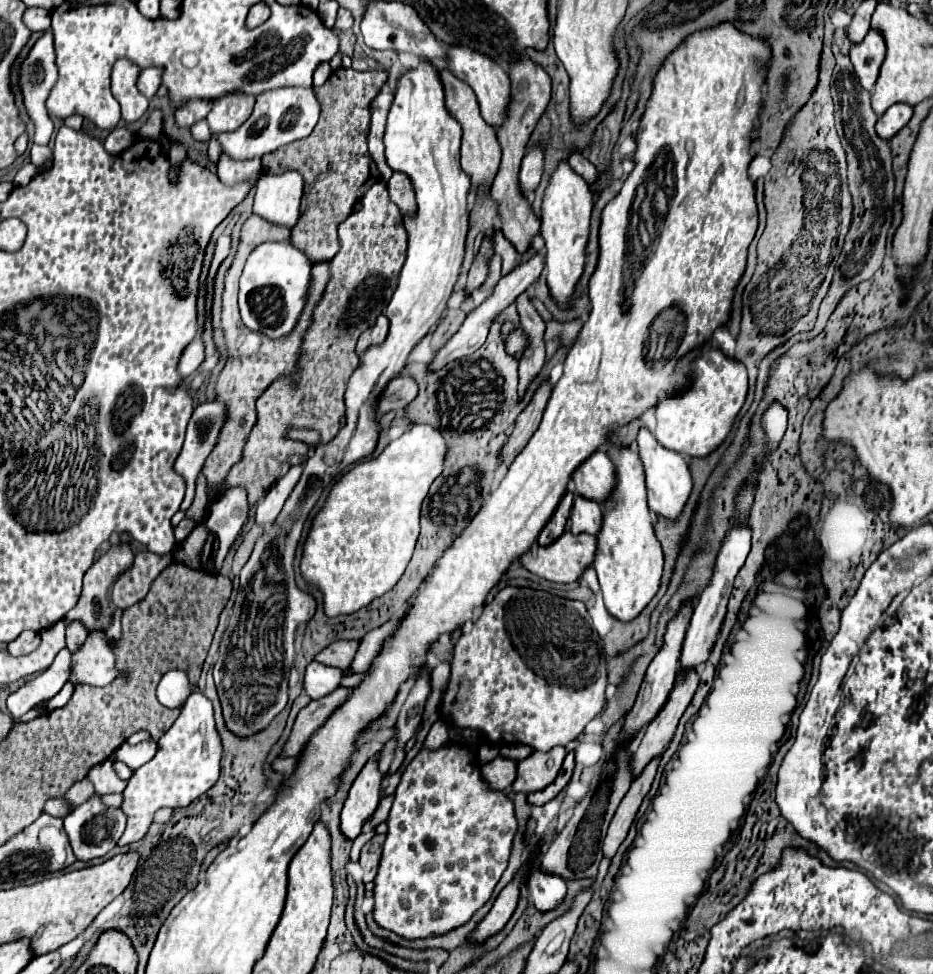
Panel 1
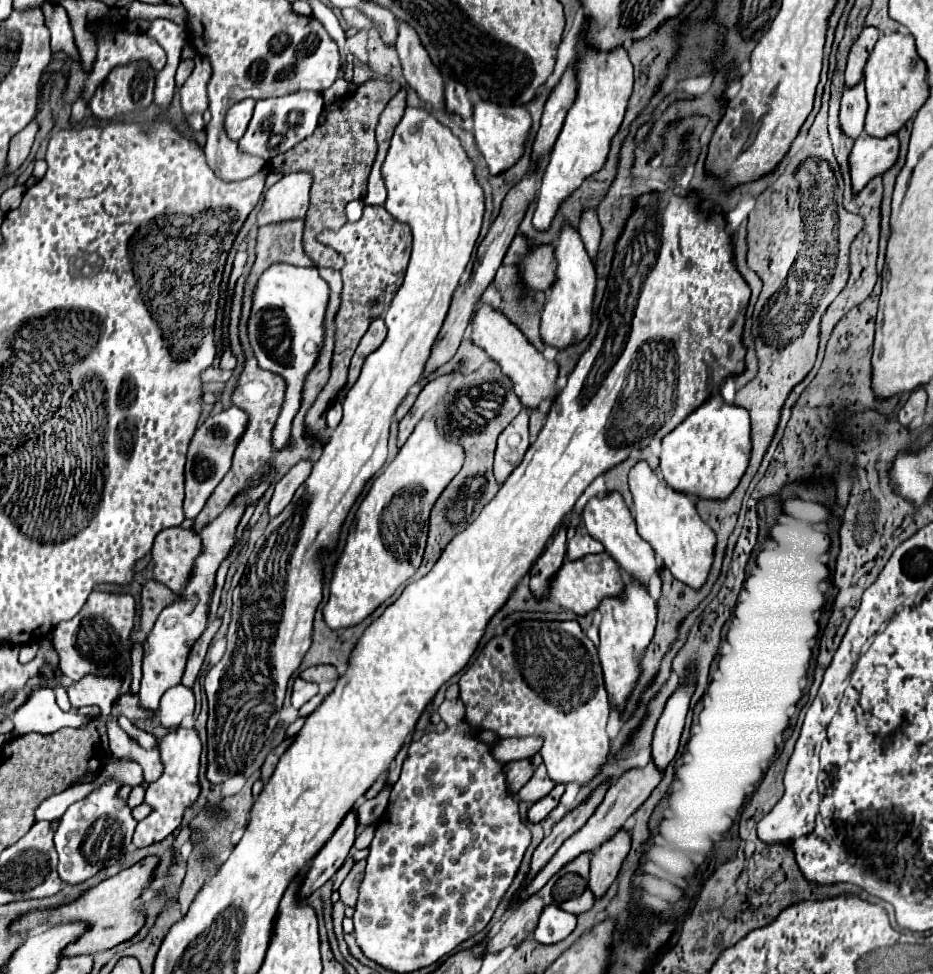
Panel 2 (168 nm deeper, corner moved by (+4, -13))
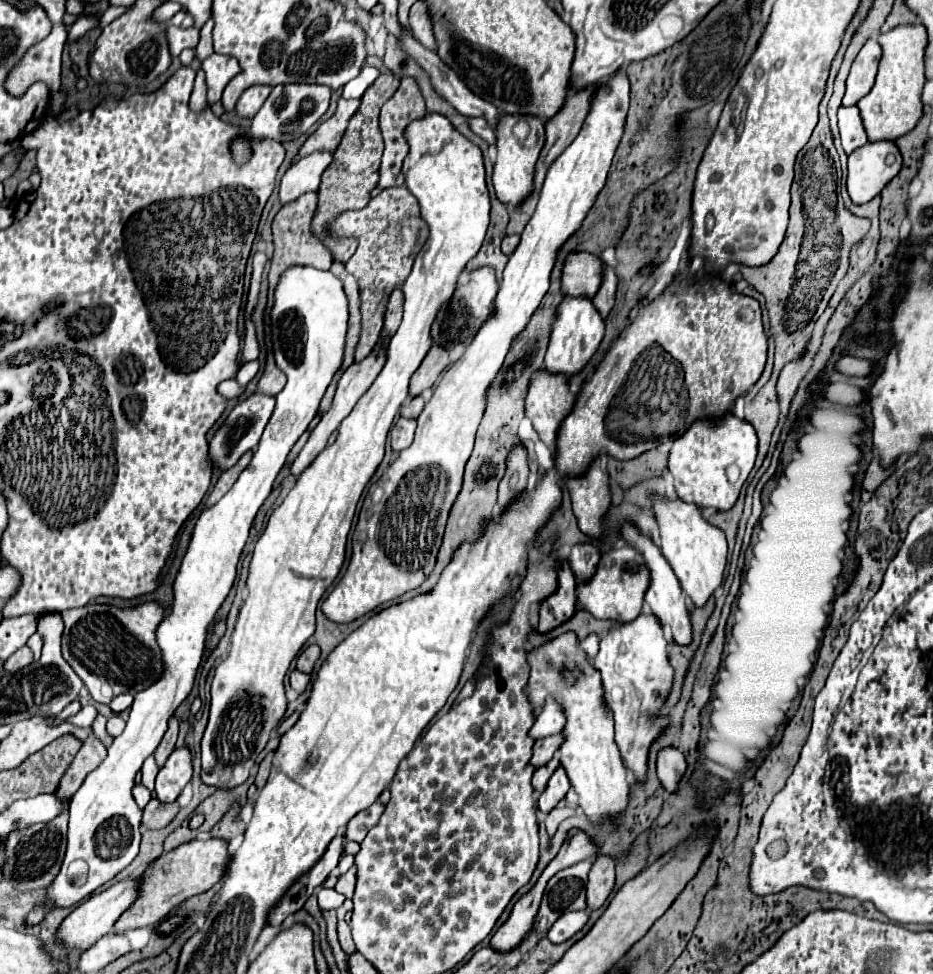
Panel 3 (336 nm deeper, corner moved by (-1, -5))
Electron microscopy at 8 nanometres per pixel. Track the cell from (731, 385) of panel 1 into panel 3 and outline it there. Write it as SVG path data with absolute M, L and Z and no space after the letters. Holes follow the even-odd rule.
M725 415L719 421L709 421L709 423L695 421L685 435L681 435L679 439L673 441L673 447L669 453L669 473L675 479L675 489L677 489L677 495L681 497L681 501L693 503L699 509L711 507L715 511L729 511L735 505L735 501L741 493L741 487L743 487L745 479L749 477L749 471L753 469L755 457L757 457L755 429L747 421L737 419L735 415Z

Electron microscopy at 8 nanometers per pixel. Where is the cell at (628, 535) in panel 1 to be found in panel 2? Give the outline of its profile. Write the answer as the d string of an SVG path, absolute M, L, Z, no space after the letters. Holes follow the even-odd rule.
M624 573L624 591L620 597L602 599L600 603L600 645L598 657L604 671L604 683L612 697L612 703L618 711L624 709L624 703L634 689L640 675L640 657L648 647L654 627L656 627L656 601L652 599L646 585L638 585L632 575Z

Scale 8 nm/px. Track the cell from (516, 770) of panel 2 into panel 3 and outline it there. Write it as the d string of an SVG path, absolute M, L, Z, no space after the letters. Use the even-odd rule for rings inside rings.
M555 733L555 735L549 735L549 737L537 739L537 741L535 741L535 747L533 747L531 763L533 763L535 767L545 765L545 763L555 755L555 751L561 747L561 743L563 743L563 733Z

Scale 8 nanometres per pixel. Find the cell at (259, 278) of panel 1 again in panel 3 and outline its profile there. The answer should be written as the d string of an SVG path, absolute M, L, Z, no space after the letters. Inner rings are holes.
M291 267L283 273L275 291L271 333L275 361L277 367L285 371L287 385L277 395L273 417L263 431L251 463L239 475L235 485L213 507L201 513L195 525L189 551L181 563L181 571L173 585L175 603L171 607L171 613L161 621L157 629L157 643L163 653L165 673L155 685L135 695L125 731L113 739L103 763L87 775L79 791L73 795L69 807L67 853L61 871L53 879L51 887L45 891L45 901L27 913L27 927L39 925L53 909L77 905L95 889L111 881L137 857L141 841L139 823L143 811L139 809L131 793L135 785L135 775L141 769L143 761L155 753L167 731L171 715L193 689L205 647L207 629L235 583L237 565L241 559L241 551L247 543L253 519L263 501L269 497L273 481L277 479L291 447L297 443L297 439L305 433L305 429L317 415L319 403L333 375L343 363L347 321L347 295L343 291L343 283L331 271L319 271L313 267Z

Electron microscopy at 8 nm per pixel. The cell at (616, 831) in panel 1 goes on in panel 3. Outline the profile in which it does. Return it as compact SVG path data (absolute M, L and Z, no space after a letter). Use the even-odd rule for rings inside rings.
M599 857L591 871L587 881L587 907L591 911L599 909L615 885L615 861L611 857Z

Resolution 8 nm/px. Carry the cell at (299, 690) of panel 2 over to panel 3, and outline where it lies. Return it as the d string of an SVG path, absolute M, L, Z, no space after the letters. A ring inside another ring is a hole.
M293 671L293 673L289 675L289 683L291 683L291 687L293 687L297 693L303 693L305 687L309 685L309 675L307 675L307 673L301 673L301 671Z

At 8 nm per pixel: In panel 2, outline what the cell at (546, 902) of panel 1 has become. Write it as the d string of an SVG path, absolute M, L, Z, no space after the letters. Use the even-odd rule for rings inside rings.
M546 907L538 919L538 927L534 931L534 939L540 943L556 943L568 937L576 927L576 915L570 915L568 911L562 911L560 907Z

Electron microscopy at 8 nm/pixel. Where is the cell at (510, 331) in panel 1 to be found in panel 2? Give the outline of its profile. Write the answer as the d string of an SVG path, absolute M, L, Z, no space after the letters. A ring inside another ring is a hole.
M490 305L476 307L476 313L472 317L474 323L474 333L472 341L482 347L502 369L504 375L510 377L514 383L514 391L520 397L522 405L528 409L534 409L540 399L554 399L558 395L556 389L556 377L558 377L558 363L556 361L546 361L540 351L536 351L530 341L522 335L522 331L508 321L508 317L500 311L494 311Z

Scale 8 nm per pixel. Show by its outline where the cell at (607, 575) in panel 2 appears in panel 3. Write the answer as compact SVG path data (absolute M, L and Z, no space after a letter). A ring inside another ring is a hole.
M609 549L601 555L597 573L589 583L577 585L579 605L589 611L597 619L613 619L619 623L631 623L641 615L643 597L647 591L647 583L651 583L651 575L643 563L643 555L635 549Z

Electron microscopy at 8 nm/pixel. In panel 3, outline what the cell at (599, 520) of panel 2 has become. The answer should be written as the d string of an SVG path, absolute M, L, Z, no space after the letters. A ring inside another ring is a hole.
M625 525L623 527L623 535L629 543L633 543L633 547L637 551L643 553L645 557L645 563L647 567L651 569L651 585L649 585L649 591L645 595L645 601L647 601L647 607L651 613L655 613L655 617L659 619L661 625L669 625L671 627L671 637L673 637L673 643L677 645L689 645L691 639L693 639L693 629L691 629L691 619L689 619L689 607L687 607L687 597L671 569L671 565L667 563L667 559L663 557L661 549L649 539L645 537L643 533L639 533L633 525Z

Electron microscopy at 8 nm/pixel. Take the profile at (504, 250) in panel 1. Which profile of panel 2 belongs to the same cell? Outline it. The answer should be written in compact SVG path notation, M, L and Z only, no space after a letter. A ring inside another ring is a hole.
M524 407L498 437L494 475L498 477L500 485L520 465L520 461L530 445L528 443L528 415L530 415L530 409Z

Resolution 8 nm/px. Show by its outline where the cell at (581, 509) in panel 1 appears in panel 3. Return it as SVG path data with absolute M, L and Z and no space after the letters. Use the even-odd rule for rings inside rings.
M593 543L575 545L571 549L569 565L571 565L571 571L575 573L575 579L579 583L585 583L587 579L591 579L591 575L595 575L597 563L599 563L599 551Z

